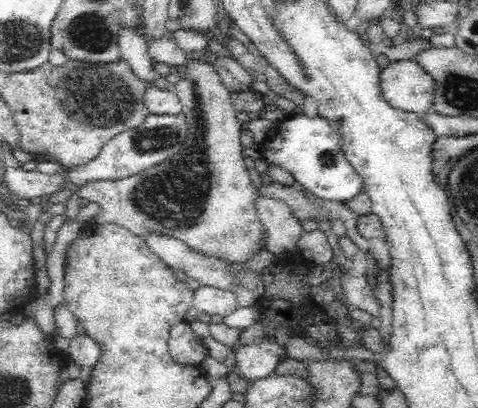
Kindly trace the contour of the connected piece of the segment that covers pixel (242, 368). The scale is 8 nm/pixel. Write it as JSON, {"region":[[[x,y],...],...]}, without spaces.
{"region":[[[267,339],[236,347],[231,351],[236,358],[235,368],[231,370],[235,376],[242,377],[245,382],[249,378],[265,378],[276,370],[276,366],[285,356],[285,350],[277,347]]]}

